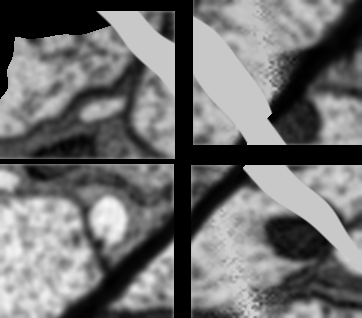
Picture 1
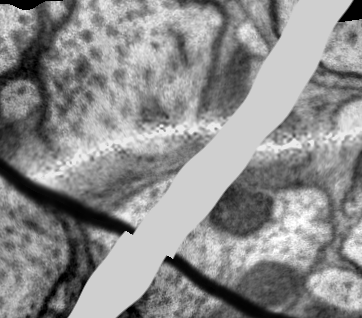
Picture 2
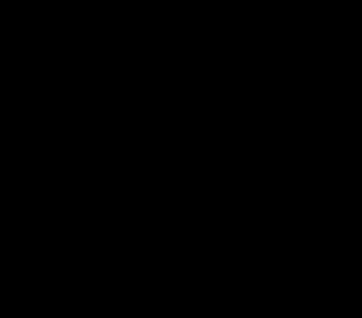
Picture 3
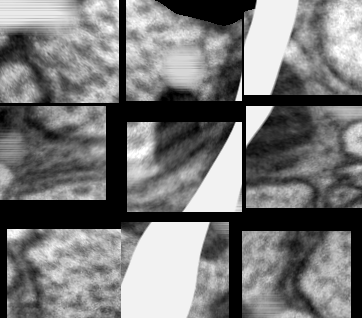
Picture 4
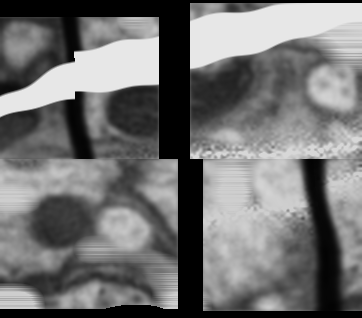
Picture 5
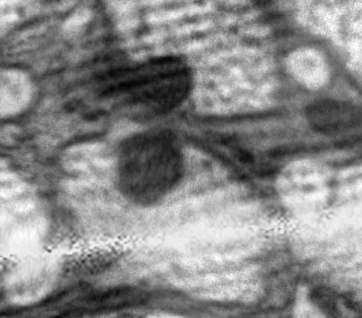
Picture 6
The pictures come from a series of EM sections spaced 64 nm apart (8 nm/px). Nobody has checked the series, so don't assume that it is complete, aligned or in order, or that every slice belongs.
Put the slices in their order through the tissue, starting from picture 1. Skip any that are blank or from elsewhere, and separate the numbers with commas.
1, 5, 6, 2, 4

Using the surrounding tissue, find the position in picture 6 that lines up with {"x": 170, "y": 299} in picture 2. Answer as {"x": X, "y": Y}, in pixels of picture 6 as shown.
{"x": 233, "y": 267}

